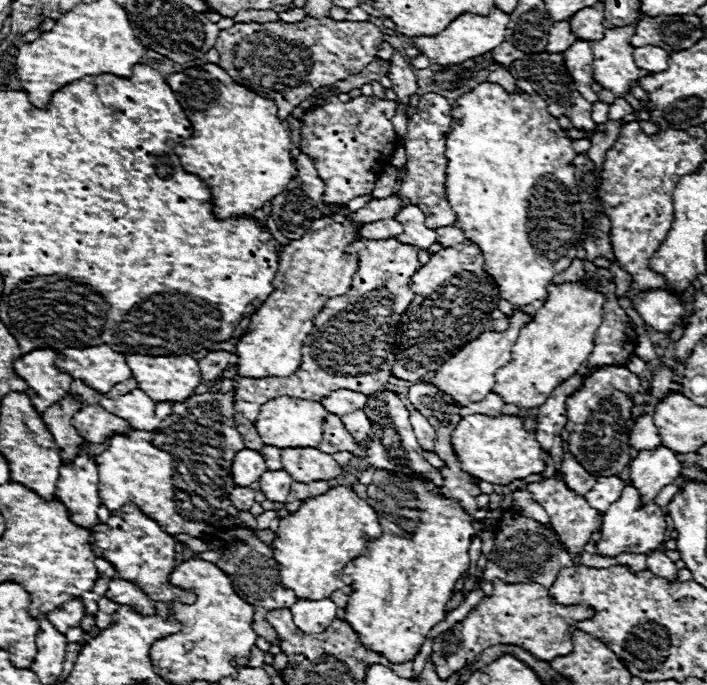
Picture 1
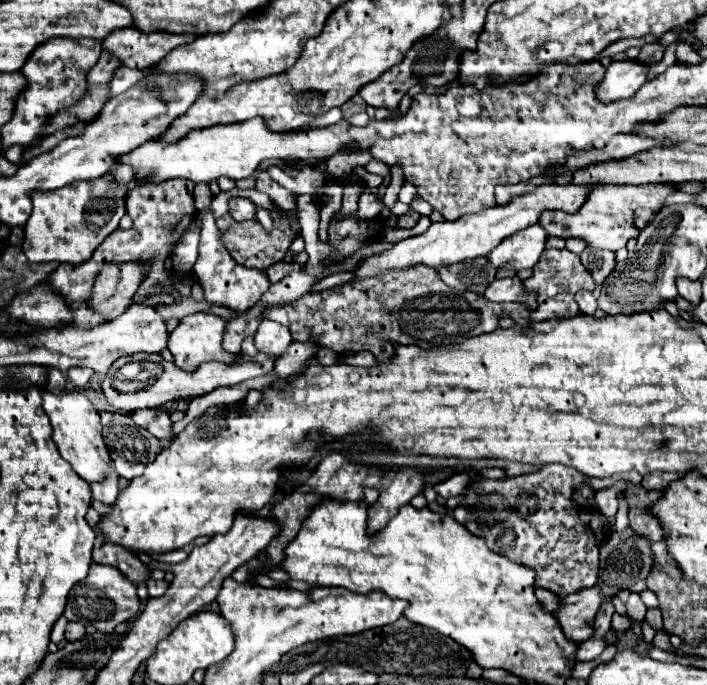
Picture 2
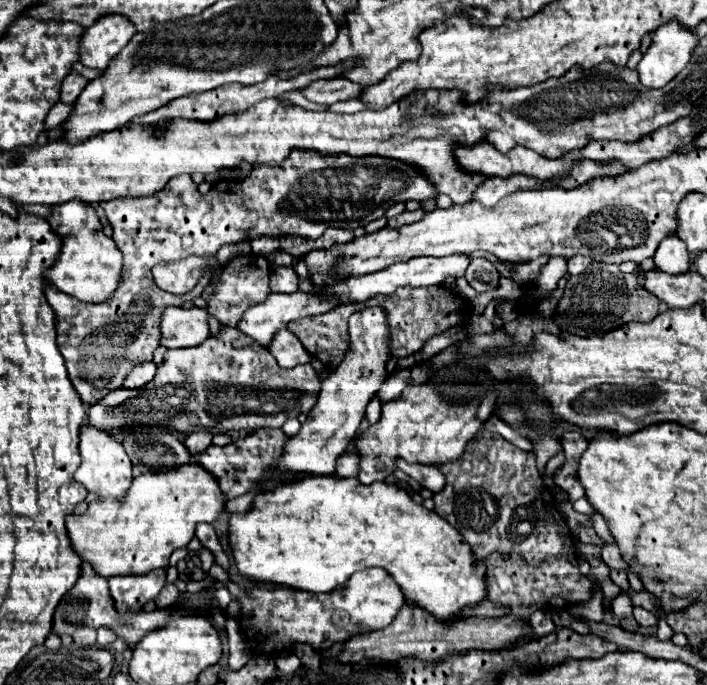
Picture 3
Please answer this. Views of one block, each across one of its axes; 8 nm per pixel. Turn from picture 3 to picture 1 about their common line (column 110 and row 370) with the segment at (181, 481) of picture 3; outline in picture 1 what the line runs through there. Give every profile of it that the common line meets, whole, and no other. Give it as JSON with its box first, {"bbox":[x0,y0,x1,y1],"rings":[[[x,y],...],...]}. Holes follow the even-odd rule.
{"bbox":[496,282,604,408],"rings":[[[582,282],[548,286],[548,298],[536,312],[534,320],[520,330],[520,336],[512,348],[512,360],[496,372],[496,392],[506,404],[518,408],[540,408],[550,392],[566,378],[574,376],[580,364],[590,356],[594,348],[594,332],[602,324],[604,296],[582,288]]]}

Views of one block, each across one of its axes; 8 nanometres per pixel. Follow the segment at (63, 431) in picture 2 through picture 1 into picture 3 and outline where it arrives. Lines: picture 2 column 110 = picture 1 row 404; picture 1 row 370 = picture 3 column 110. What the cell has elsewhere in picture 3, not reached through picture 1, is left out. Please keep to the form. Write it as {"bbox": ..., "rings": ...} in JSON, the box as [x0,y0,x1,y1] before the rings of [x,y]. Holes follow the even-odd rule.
{"bbox":[74,424,132,498],"rings":[[[82,424],[78,448],[80,448],[82,464],[76,470],[74,478],[80,484],[84,484],[88,488],[88,492],[96,492],[98,496],[122,498],[132,484],[132,462],[130,462],[128,454],[124,452],[124,446],[114,436],[108,436],[106,432],[100,432],[98,428]]]}

